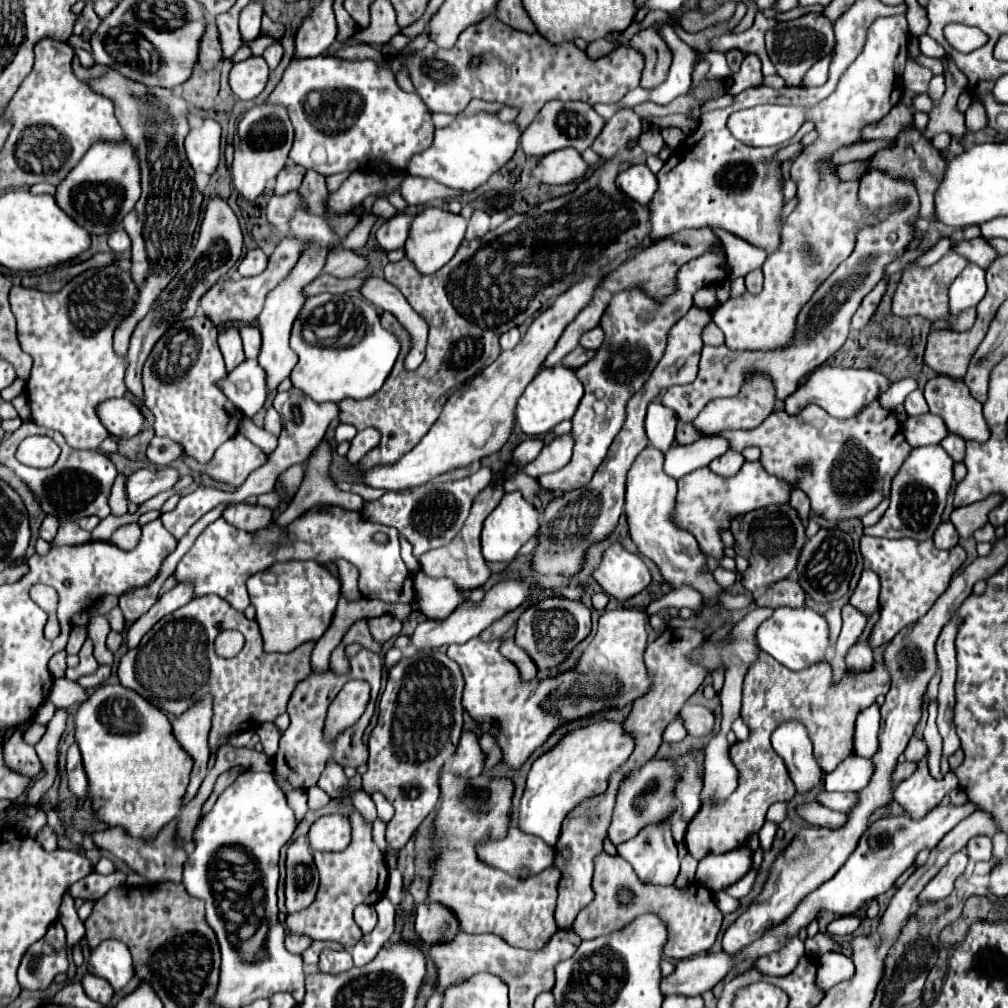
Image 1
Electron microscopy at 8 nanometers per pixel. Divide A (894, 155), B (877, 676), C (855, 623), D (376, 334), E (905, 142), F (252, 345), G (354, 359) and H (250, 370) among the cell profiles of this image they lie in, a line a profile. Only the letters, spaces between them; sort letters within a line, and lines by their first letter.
A E
B
C
D G
F
H

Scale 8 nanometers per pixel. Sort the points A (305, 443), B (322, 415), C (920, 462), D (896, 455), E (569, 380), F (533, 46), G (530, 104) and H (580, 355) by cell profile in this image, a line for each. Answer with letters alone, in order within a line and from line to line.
A B
C
D
E
F G
H

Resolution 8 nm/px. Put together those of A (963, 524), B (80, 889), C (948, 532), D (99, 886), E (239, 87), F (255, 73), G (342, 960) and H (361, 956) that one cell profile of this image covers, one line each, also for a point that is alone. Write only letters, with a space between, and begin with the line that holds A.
A
B D
C
E F
G
H

